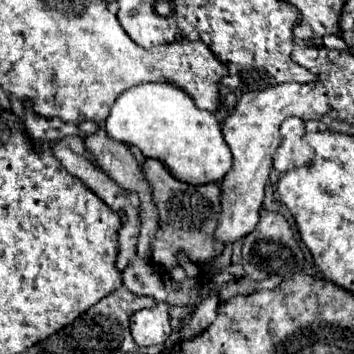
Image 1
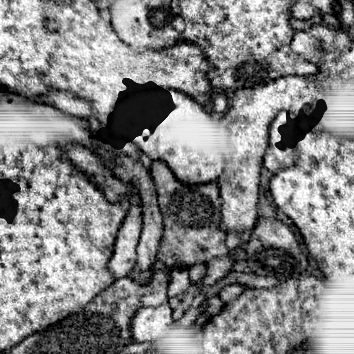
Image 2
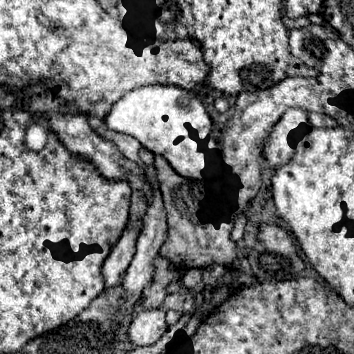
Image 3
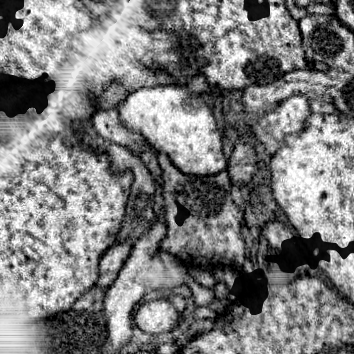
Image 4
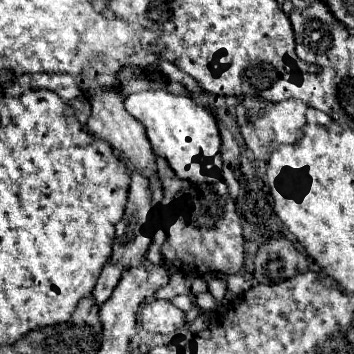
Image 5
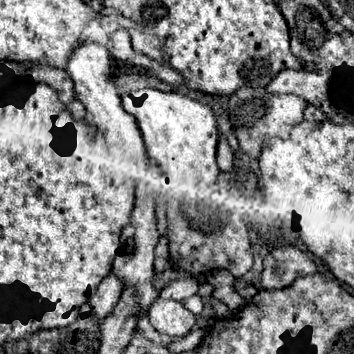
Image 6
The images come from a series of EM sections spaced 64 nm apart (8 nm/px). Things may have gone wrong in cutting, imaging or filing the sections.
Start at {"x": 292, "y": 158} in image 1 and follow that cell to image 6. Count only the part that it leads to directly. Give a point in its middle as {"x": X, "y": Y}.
{"x": 257, "y": 117}

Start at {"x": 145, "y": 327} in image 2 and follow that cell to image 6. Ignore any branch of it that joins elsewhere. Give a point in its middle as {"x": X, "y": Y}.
{"x": 169, "y": 318}

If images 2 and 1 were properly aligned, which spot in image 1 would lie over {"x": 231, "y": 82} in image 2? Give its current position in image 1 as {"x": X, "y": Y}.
{"x": 235, "y": 85}

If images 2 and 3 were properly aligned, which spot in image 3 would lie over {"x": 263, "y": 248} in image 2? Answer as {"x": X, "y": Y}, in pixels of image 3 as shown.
{"x": 261, "y": 248}

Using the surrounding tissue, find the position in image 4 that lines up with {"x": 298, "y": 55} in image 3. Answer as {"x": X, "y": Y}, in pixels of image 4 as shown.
{"x": 307, "y": 51}

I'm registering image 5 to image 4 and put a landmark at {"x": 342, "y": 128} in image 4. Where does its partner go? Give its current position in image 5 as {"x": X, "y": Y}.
{"x": 338, "y": 142}

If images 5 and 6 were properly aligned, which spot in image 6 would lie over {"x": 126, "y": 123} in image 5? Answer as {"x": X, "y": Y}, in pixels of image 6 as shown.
{"x": 121, "y": 121}

